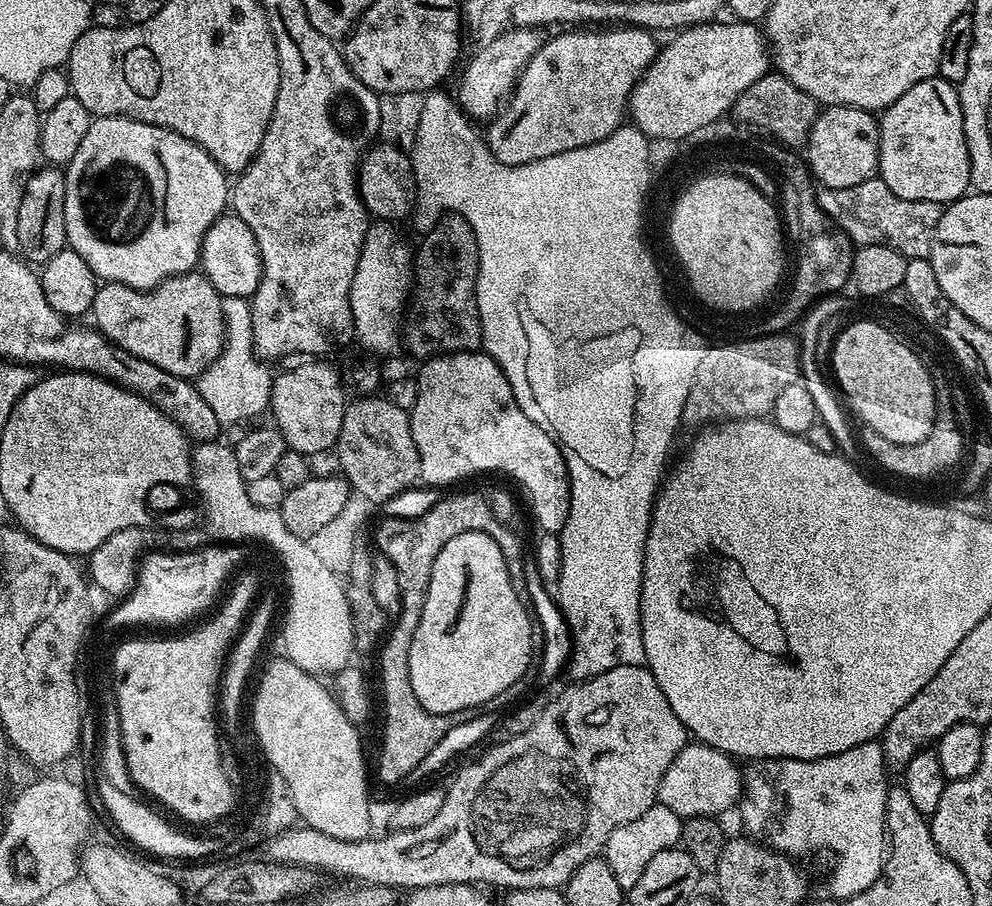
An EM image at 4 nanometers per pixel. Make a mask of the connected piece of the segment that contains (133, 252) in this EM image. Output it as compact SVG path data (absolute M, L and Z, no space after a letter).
M129 116L95 117L90 130L86 130L86 138L82 138L82 146L78 146L78 154L74 154L74 158L66 165L64 181L66 182L64 217L66 218L67 247L82 254L86 266L90 266L97 281L125 284L128 288L137 288L140 292L158 286L172 276L181 276L184 272L193 271L200 263L200 247L206 230L210 230L213 222L225 215L230 204L229 177L224 169L218 166L218 162L214 162L214 158L210 158L210 154L206 154L206 150L202 150L202 146L198 146L190 138L182 138L182 134L178 134L174 130L147 124L141 120L132 120Z

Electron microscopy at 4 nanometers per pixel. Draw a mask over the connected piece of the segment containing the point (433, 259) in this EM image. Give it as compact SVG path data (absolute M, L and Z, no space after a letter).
M455 214L441 215L433 224L436 225L423 233L425 236L420 249L415 249L414 252L414 287L411 289L410 303L402 320L403 347L408 347L409 354L420 356L419 358L444 356L447 352L474 352L482 344L480 314L476 306L480 247L474 230L470 222L466 222L466 218Z

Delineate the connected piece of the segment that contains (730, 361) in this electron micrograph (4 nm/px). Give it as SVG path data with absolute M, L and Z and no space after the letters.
M765 334L740 340L737 344L724 344L721 348L709 347L698 366L694 386L690 386L690 398L686 398L683 423L687 427L689 424L690 427L699 429L709 422L769 417L775 411L782 391L799 383L801 377L799 343L788 336L790 335Z

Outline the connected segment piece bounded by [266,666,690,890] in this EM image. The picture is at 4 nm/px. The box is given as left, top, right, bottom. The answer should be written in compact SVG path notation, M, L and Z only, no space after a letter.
M618 666L606 670L589 680L569 683L569 688L559 696L553 695L550 706L542 710L542 718L526 730L526 734L518 734L501 739L501 744L496 744L477 764L468 764L452 780L452 785L447 785L442 810L426 822L426 826L417 828L402 828L392 830L389 836L376 836L366 840L343 840L342 838L330 838L330 834L322 834L322 830L314 830L307 826L293 826L283 831L267 845L266 853L269 861L277 864L297 864L303 868L315 868L321 874L329 872L332 876L349 876L349 881L361 884L385 884L401 890L411 890L422 886L434 886L435 884L474 884L477 886L497 884L503 890L515 890L517 888L554 888L559 889L567 884L569 878L587 860L599 857L604 851L604 843L618 830L618 826L626 826L626 822L634 822L634 818L642 818L646 810L656 805L659 794L659 783L662 782L666 770L674 762L675 756L689 743L690 733L684 723L670 710L670 702L666 702L666 694L658 686L654 674L644 666Z

